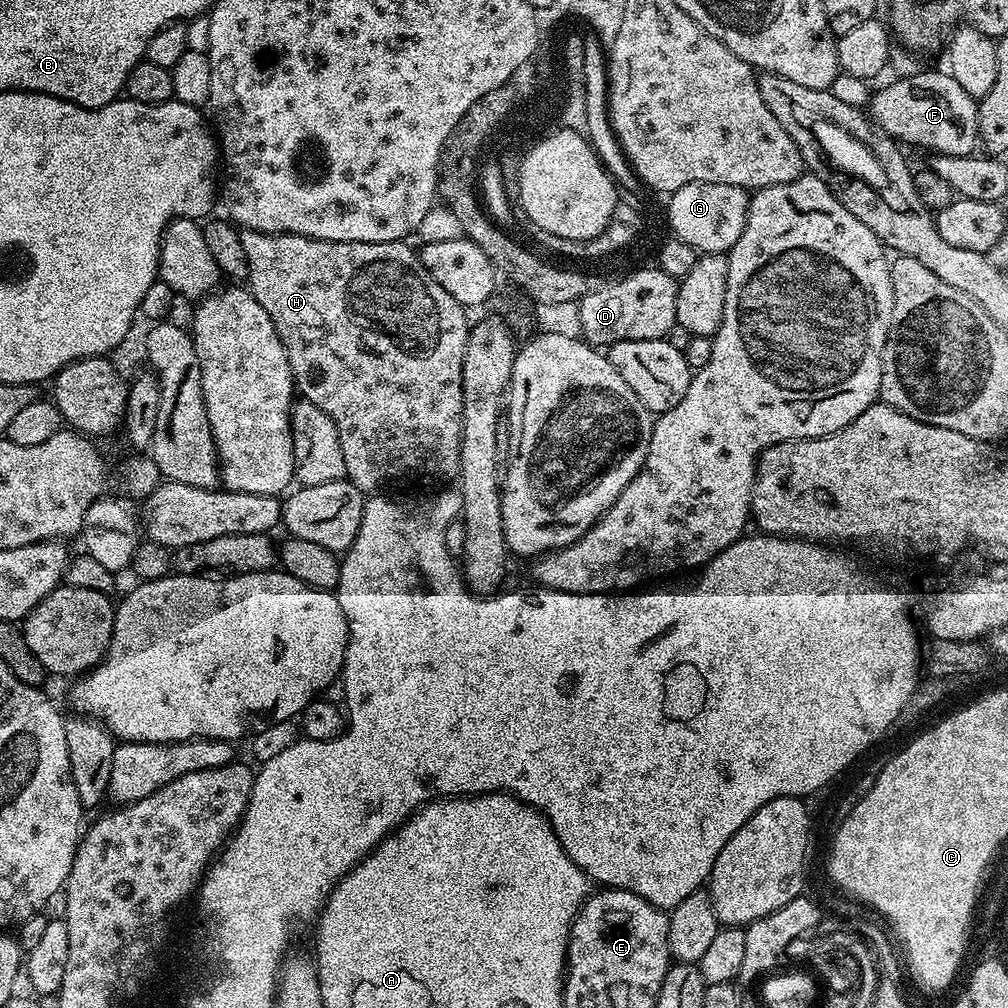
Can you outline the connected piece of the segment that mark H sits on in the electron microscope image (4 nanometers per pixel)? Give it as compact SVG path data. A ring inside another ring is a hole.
M247 230L241 231L240 237L242 238L242 246L246 250L246 258L250 262L246 287L251 292L252 297L258 302L258 306L262 306L262 310L266 310L266 314L270 314L270 322L274 322L274 330L278 330L278 338L282 338L282 346L286 350L286 358L290 362L295 391L303 399L309 400L314 406L318 406L318 410L322 410L322 414L326 414L334 422L334 426L338 430L340 445L342 446L342 458L346 462L346 479L354 486L358 486L360 492L372 494L379 489L376 488L379 484L388 484L391 480L404 480L407 476L429 476L432 480L438 479L439 476L459 477L460 443L462 442L462 358L466 354L466 342L468 341L468 330L470 327L469 313L454 298L450 298L450 294L446 294L446 290L442 290L442 286L438 286L438 282L434 282L434 278L430 278L426 266L422 266L417 249L415 247L411 248L411 243L403 240L391 240L390 242L315 240L309 236L286 236L274 232L250 232Z

